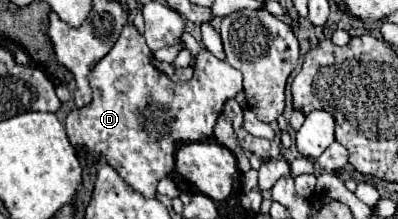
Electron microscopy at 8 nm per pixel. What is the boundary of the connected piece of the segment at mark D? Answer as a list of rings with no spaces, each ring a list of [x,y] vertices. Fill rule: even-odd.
[[[124,26],[122,36],[114,44],[114,48],[90,70],[90,86],[92,86],[92,102],[84,108],[72,110],[66,116],[66,132],[70,144],[80,152],[86,150],[94,158],[104,156],[106,162],[128,182],[128,186],[142,194],[144,198],[156,196],[156,184],[160,178],[168,176],[174,170],[174,154],[176,148],[184,142],[198,142],[212,136],[216,118],[220,116],[226,100],[234,98],[242,90],[242,74],[232,68],[228,62],[218,60],[206,48],[196,58],[194,80],[184,84],[174,84],[166,74],[158,72],[150,64],[150,48],[144,42],[144,36],[138,34],[134,26]]]

